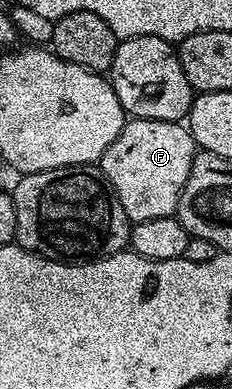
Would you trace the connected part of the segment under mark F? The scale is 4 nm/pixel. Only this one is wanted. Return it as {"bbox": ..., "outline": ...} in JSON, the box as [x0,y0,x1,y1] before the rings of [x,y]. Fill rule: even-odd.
{"bbox":[98,118,197,223],"outline":[[[129,118],[98,167],[126,217],[132,223],[141,223],[154,221],[154,217],[175,216],[178,197],[197,153],[194,137],[183,122]]]}

